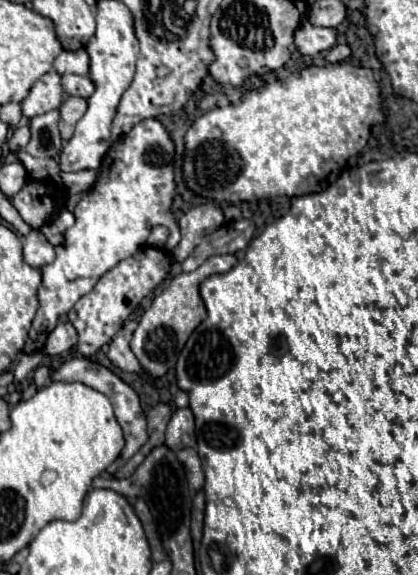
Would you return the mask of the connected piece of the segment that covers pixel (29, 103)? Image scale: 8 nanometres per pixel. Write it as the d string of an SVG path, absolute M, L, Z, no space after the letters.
M56 71L42 75L42 79L34 83L28 97L22 101L22 113L26 117L34 117L50 109L58 109L64 101L64 89L60 81L62 77Z

